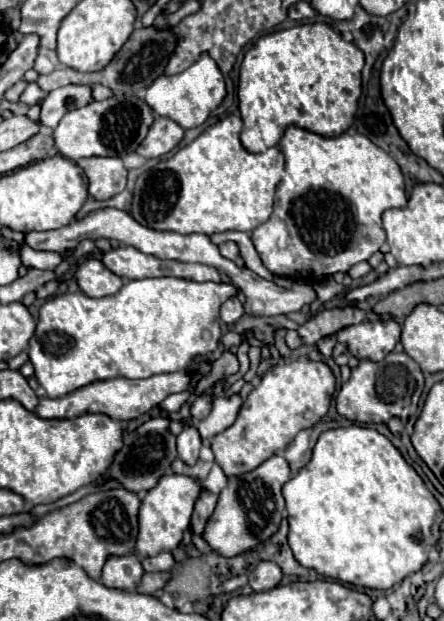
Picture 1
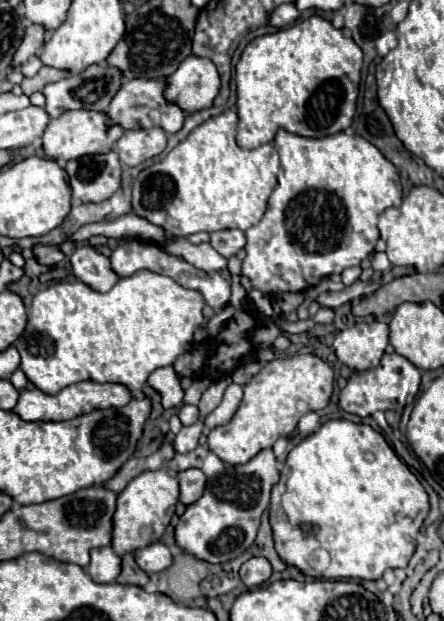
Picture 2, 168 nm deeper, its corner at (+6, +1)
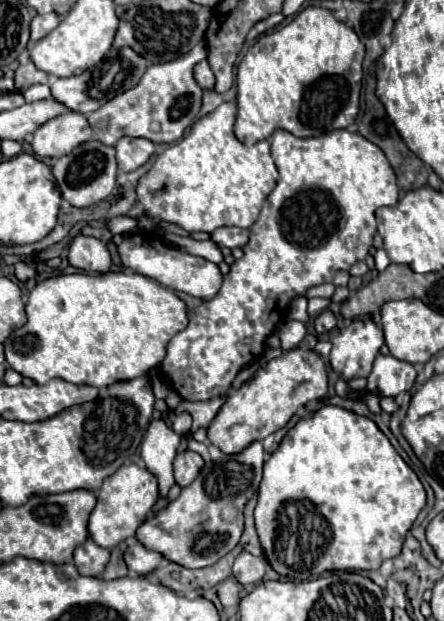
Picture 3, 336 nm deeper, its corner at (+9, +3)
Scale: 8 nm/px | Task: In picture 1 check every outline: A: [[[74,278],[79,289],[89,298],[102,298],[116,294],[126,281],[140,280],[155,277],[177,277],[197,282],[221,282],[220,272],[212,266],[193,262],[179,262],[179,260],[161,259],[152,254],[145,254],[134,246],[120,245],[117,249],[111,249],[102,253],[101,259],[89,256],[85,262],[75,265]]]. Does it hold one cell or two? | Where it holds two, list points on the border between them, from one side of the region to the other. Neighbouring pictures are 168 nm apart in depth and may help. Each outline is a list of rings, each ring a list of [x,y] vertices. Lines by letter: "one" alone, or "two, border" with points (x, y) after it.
A: two, border (101, 259), (102, 263), (124, 282)

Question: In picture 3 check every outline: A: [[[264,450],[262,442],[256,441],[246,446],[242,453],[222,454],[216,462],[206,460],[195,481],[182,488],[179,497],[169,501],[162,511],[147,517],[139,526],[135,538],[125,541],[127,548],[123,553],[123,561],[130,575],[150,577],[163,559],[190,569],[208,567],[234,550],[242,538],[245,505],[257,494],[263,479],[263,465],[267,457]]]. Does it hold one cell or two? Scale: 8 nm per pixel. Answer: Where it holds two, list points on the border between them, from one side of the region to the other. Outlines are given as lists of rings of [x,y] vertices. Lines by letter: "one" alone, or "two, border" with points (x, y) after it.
A: two, border (135, 538), (147, 548), (159, 552), (165, 558)

